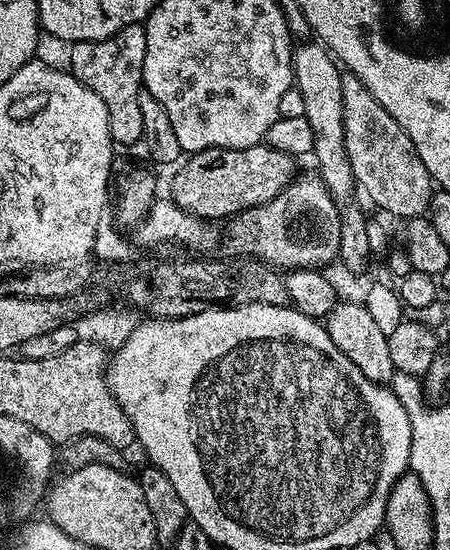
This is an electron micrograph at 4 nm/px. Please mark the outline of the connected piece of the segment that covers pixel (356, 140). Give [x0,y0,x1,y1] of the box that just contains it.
[342,72,434,219]

